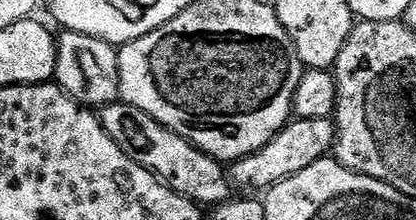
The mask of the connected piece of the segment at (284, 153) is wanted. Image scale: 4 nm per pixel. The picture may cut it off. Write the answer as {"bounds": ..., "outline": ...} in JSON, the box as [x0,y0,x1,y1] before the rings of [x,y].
{"bounds":[227,118,336,191],"outline":[[[329,118],[306,119],[305,121],[299,119],[289,120],[288,124],[276,134],[276,137],[270,139],[270,143],[262,146],[257,153],[251,153],[249,157],[243,157],[231,162],[230,168],[227,170],[228,180],[235,188],[237,185],[240,189],[261,189],[261,191],[267,191],[273,185],[282,183],[294,175],[306,171],[306,167],[310,167],[314,162],[321,161],[323,157],[329,156],[333,152],[335,144],[336,127]]]}

